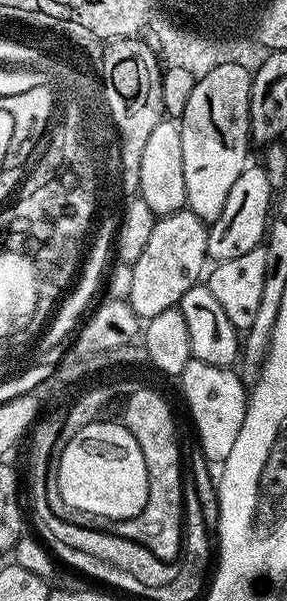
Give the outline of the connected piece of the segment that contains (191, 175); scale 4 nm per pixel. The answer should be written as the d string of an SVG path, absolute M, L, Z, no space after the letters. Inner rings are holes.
M240 64L218 65L203 79L193 84L190 96L186 99L186 108L180 118L180 149L184 157L184 193L186 207L197 219L213 221L224 209L224 201L228 201L228 189L236 185L236 177L248 165L246 150L252 147L250 137L250 118L248 117L248 101L250 100L251 68L242 68Z

